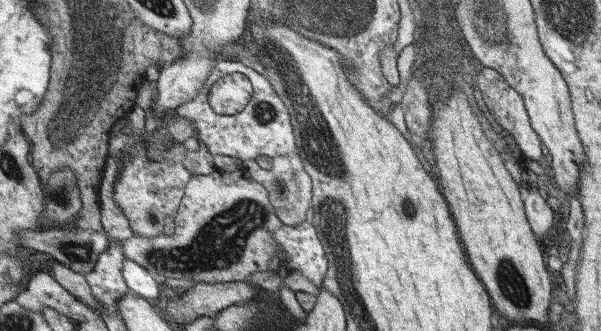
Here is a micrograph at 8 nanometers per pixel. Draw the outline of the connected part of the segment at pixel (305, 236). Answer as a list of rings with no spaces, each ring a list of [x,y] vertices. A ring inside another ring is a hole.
[[[305,220],[292,226],[282,224],[271,238],[283,247],[284,268],[304,274],[318,288],[324,283],[330,263],[315,227]]]

